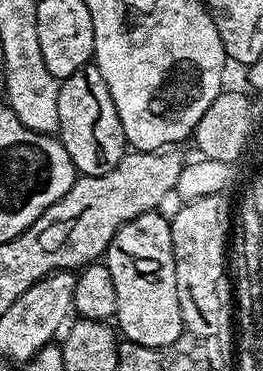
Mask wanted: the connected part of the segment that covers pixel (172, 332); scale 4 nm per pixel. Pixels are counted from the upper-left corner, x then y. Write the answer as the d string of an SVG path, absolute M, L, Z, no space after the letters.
M153 212L122 224L108 245L106 265L110 280L114 280L114 296L118 296L114 322L119 333L128 342L152 350L163 351L164 346L174 345L186 327L178 304L171 221Z

